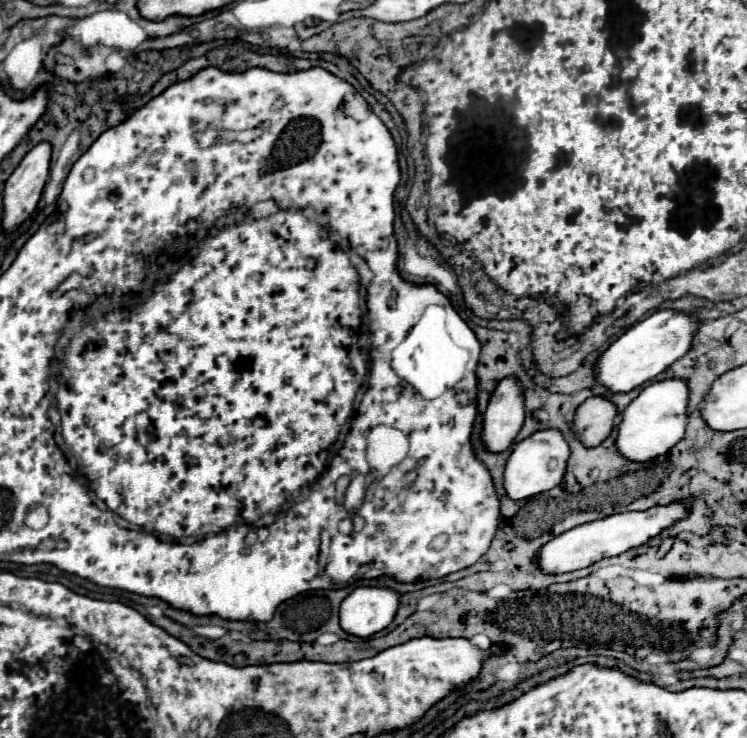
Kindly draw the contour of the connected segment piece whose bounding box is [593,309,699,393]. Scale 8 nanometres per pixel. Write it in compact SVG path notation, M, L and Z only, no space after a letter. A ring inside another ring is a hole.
M655 311L647 319L629 327L619 339L615 339L607 351L603 351L593 365L595 381L605 385L611 393L627 393L665 371L673 361L683 357L691 349L691 339L699 329L699 321L691 315L677 311Z

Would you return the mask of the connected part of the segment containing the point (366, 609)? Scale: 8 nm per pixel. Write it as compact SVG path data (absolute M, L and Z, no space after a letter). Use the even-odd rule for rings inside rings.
M357 587L339 609L341 627L355 637L371 637L383 631L395 617L399 593L383 587Z

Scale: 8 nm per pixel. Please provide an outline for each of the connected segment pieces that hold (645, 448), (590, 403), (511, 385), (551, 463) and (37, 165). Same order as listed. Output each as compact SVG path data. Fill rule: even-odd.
M665 379L647 385L619 415L617 437L615 437L617 451L625 459L637 463L647 463L651 459L669 453L669 449L673 449L685 433L687 397L689 397L687 383L679 379Z
M603 397L587 399L573 419L573 433L585 447L597 447L611 433L617 419L615 405Z
M503 379L483 415L481 441L487 451L505 451L523 425L523 395L515 379Z
M555 429L537 431L531 437L523 439L521 443L515 445L513 453L507 459L505 471L503 471L503 487L505 487L507 497L513 501L519 501L519 499L529 499L537 493L553 489L555 485L561 483L565 475L567 459L569 459L569 447L563 435Z
M39 143L23 157L19 167L7 179L5 189L3 189L3 219L1 219L3 233L17 231L17 227L21 223L25 223L31 217L31 213L37 209L43 185L49 177L49 161L51 161L51 145L49 143Z

